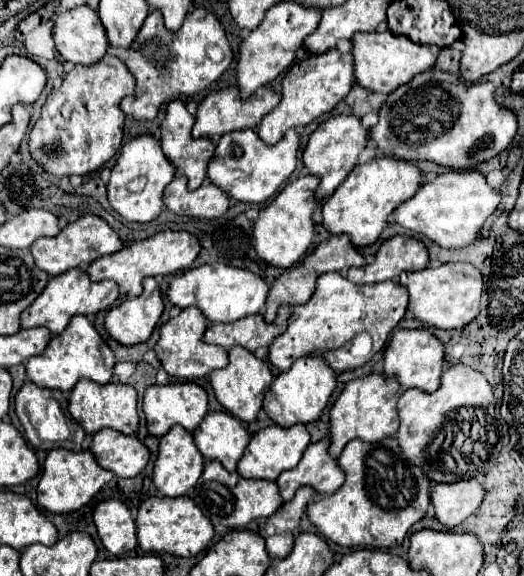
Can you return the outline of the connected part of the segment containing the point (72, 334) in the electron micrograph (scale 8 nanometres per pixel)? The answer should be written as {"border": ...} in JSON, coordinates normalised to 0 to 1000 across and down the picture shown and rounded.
{"border":[[[141,547],[130,568],[115,582],[103,582],[76,616],[53,623],[50,655],[84,675],[134,679],[153,658],[168,658],[179,665],[206,665],[214,658],[218,630],[221,627],[214,609],[198,599],[179,564],[164,550]]]}

